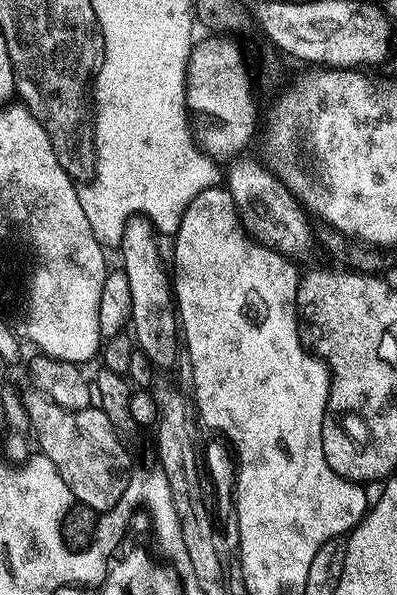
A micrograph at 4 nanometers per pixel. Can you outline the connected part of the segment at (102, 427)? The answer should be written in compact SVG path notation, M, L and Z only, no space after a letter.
M35 387L27 389L21 393L22 404L30 419L30 432L38 432L41 455L48 457L52 466L60 470L60 478L66 483L65 491L77 503L87 504L99 514L108 511L120 502L120 494L128 486L132 471L130 456L114 433L116 425L102 413L101 407L67 411Z

